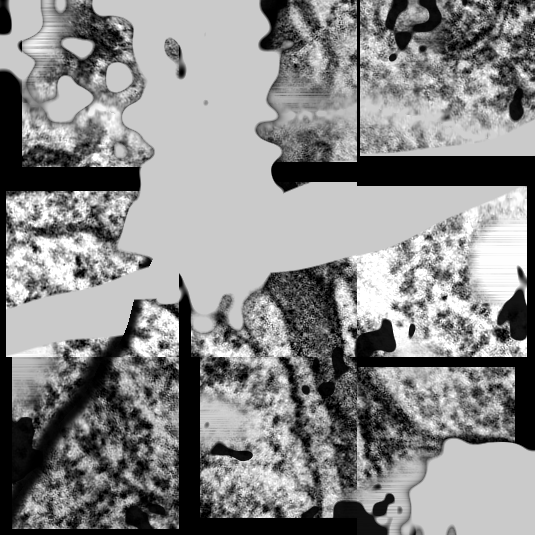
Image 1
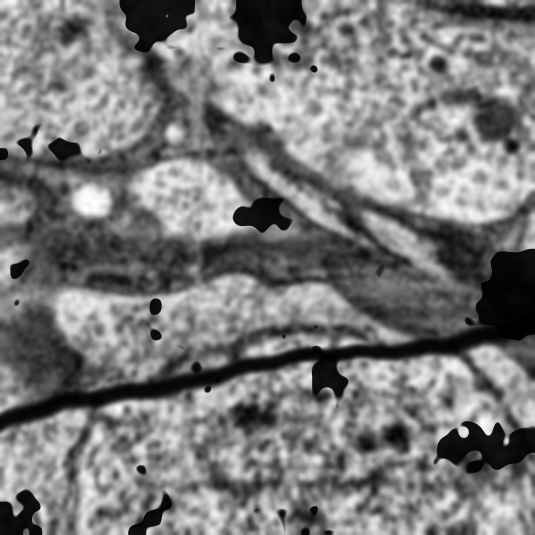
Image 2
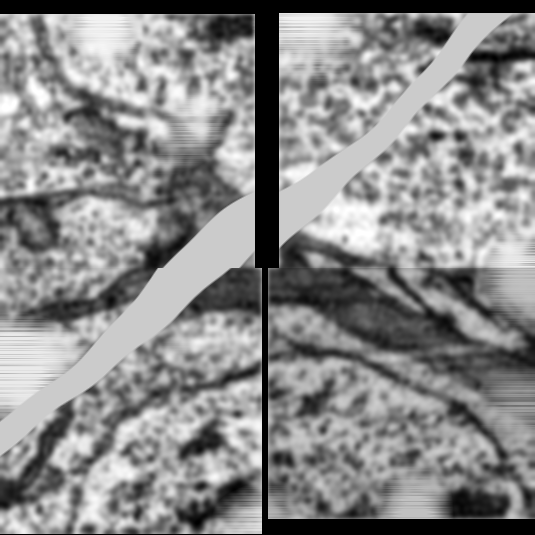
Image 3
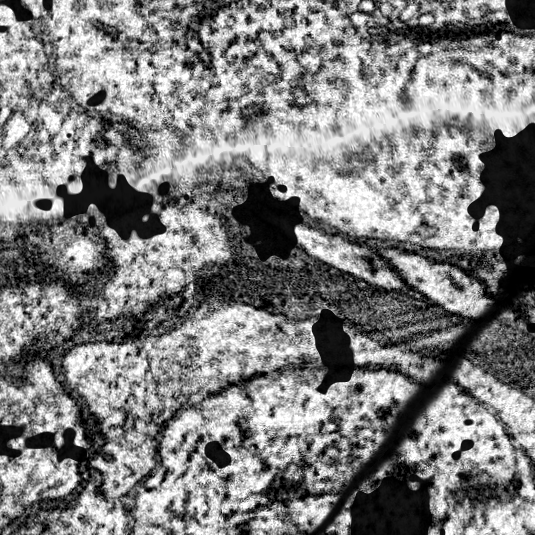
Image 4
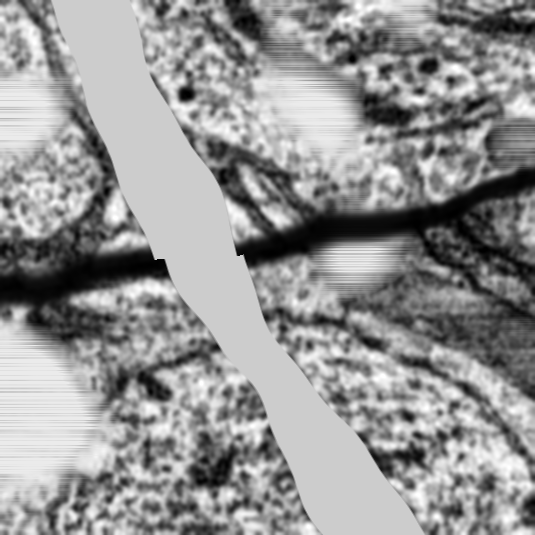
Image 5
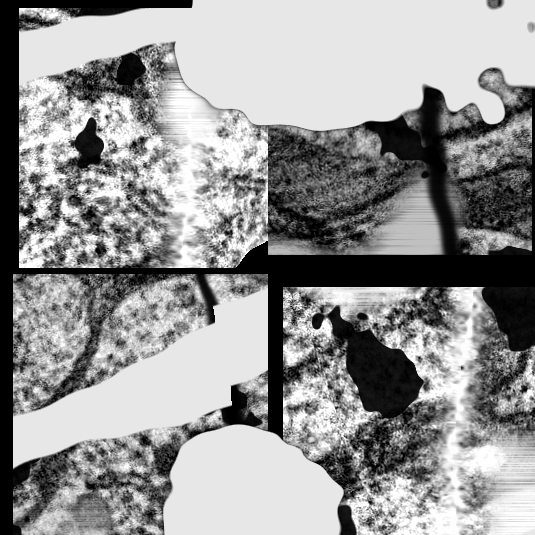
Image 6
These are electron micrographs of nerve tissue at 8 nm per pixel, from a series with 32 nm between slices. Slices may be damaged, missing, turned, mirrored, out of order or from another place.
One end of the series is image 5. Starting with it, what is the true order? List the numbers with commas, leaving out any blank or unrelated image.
5, 2, 6, 4, 3, 1

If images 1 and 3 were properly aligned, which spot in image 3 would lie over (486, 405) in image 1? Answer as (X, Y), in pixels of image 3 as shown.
(515, 205)

